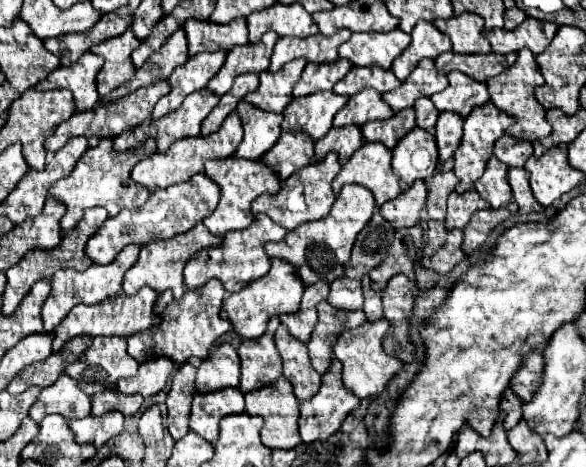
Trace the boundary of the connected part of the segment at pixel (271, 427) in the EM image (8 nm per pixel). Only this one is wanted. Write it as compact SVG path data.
M280 378L278 382L264 386L262 390L254 390L246 394L246 412L250 416L262 416L264 418L264 428L262 428L262 442L268 448L296 448L302 444L302 438L298 438L298 398L292 394L290 382L286 378Z

